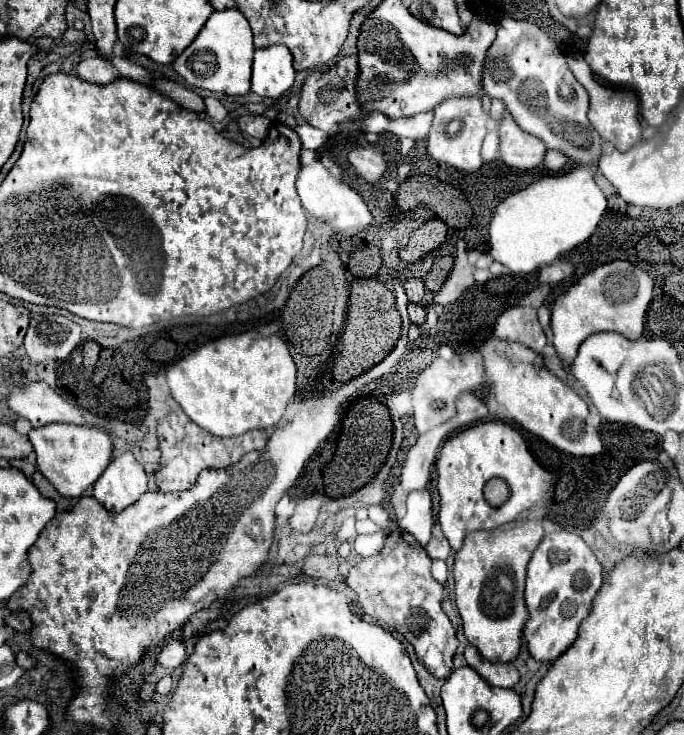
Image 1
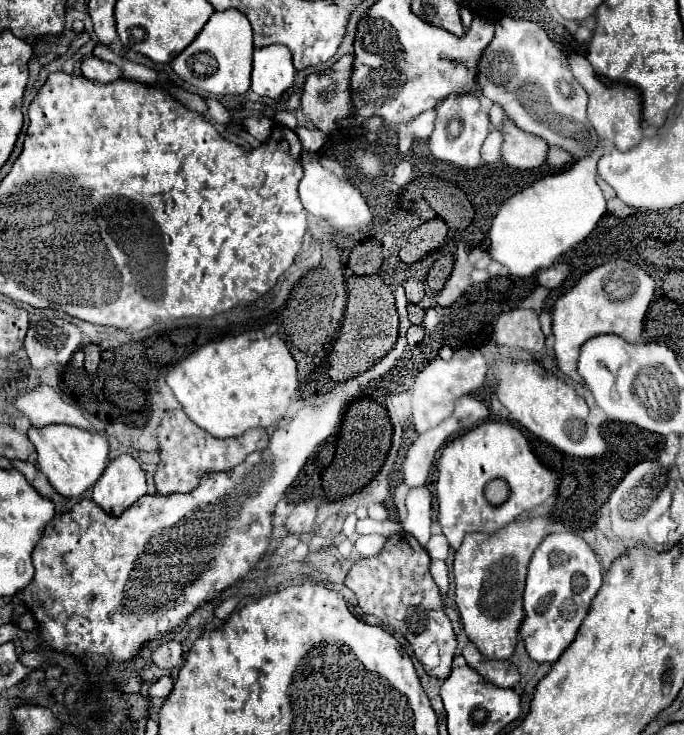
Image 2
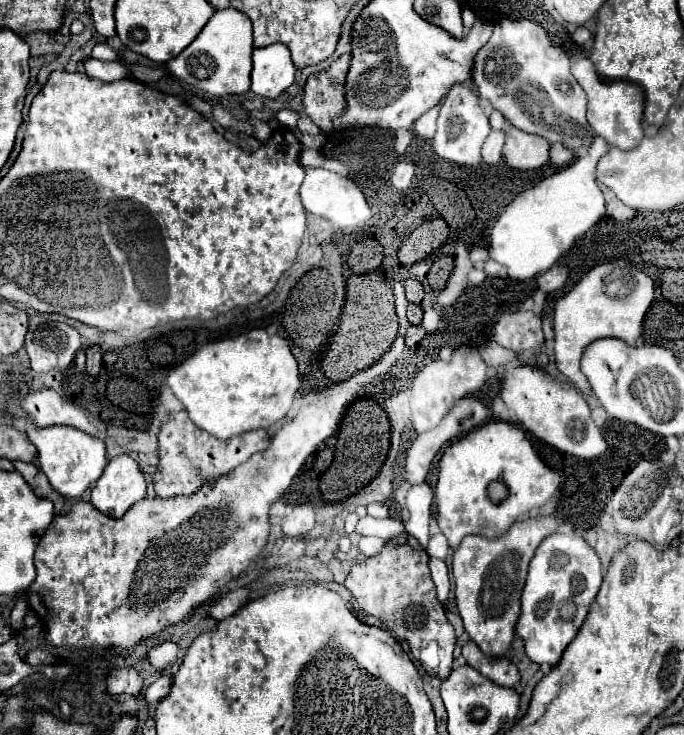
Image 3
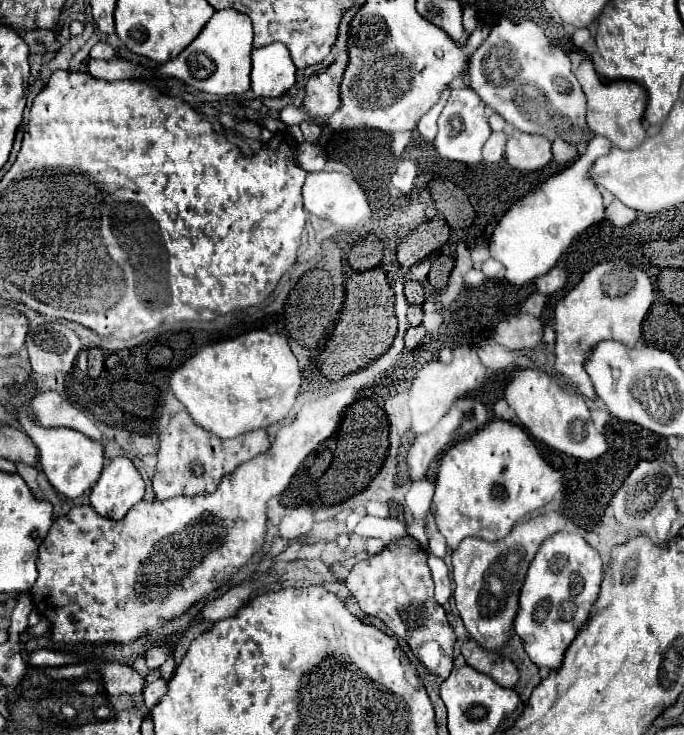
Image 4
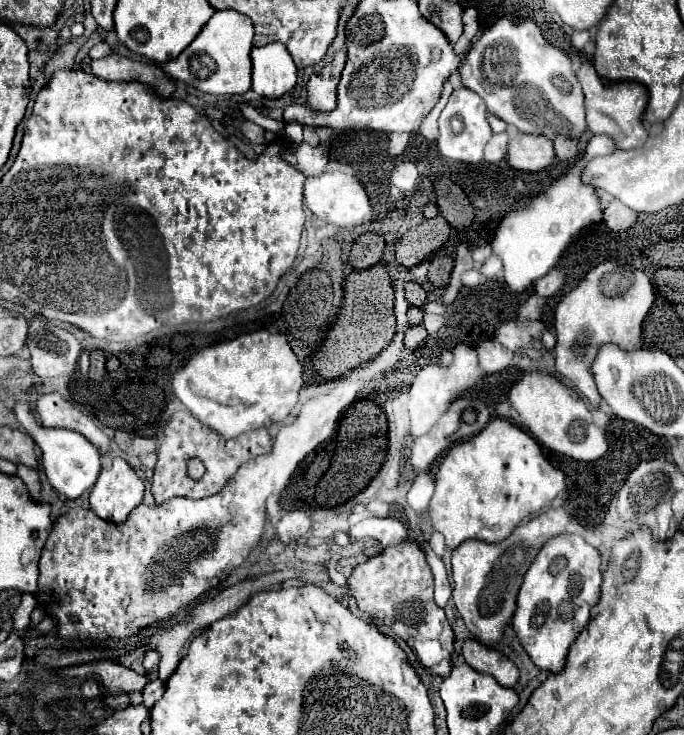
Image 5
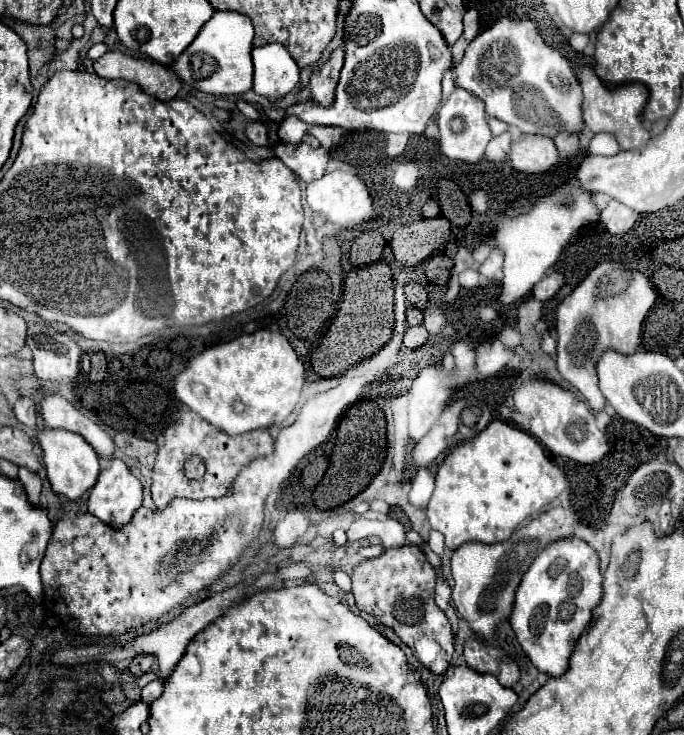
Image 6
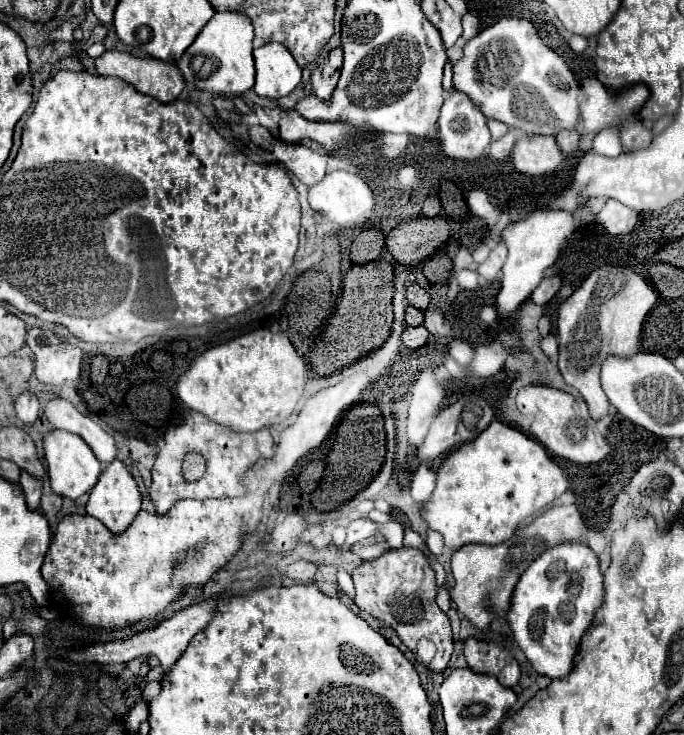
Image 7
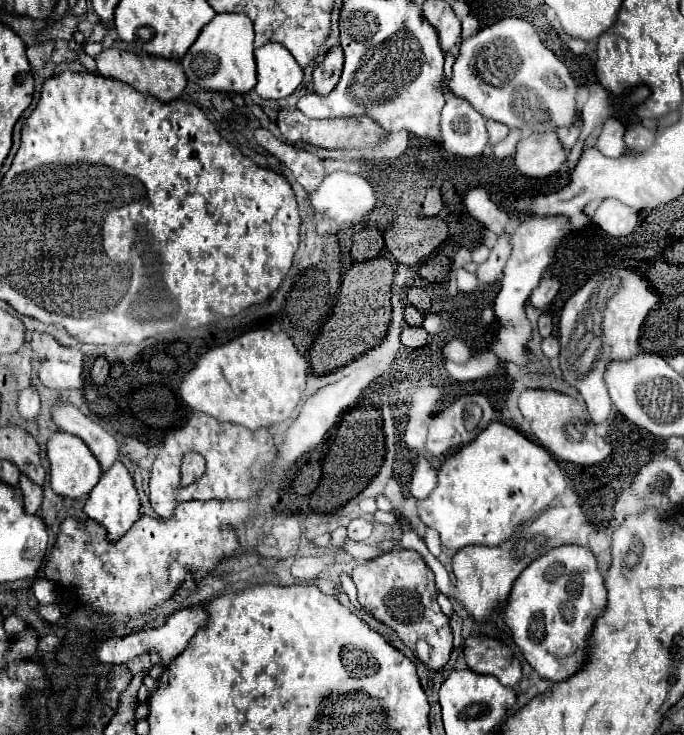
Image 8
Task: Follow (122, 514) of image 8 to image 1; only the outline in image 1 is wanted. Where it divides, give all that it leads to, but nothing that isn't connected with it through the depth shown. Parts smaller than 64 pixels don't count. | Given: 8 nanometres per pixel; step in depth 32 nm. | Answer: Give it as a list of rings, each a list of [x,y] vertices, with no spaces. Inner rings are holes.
[[[132,452],[114,458],[94,484],[94,498],[108,512],[122,512],[148,490],[148,478]]]

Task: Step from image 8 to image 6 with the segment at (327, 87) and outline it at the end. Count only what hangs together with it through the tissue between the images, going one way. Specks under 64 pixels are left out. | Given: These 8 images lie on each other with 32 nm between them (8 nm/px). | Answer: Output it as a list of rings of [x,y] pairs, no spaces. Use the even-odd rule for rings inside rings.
[[[338,48],[330,54],[330,60],[326,64],[322,64],[318,70],[312,72],[310,92],[318,104],[330,106],[330,102],[334,102],[334,88],[340,78],[342,64],[344,64],[344,50]]]

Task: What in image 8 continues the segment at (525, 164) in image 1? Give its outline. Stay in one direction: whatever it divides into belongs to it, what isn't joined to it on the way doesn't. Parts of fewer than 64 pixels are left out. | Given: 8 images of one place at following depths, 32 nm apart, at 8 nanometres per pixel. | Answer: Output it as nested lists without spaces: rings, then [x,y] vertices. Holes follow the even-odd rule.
[[[534,132],[520,140],[514,162],[522,174],[544,178],[560,170],[560,164],[566,162],[566,150],[556,132]]]

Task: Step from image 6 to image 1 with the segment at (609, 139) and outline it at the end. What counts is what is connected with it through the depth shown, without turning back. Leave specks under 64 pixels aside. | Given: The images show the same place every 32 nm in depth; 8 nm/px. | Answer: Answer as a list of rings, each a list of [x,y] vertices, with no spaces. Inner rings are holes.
[[[578,164],[568,174],[546,176],[508,196],[490,222],[492,258],[508,266],[512,274],[530,274],[590,238],[606,210],[606,198],[594,182],[592,168],[590,164]]]

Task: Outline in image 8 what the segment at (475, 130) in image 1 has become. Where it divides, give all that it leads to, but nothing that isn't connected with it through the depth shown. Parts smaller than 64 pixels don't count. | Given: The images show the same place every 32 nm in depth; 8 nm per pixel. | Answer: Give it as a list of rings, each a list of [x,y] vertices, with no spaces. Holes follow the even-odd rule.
[[[450,96],[442,110],[442,138],[448,152],[474,158],[484,152],[488,142],[486,118],[466,100]]]

